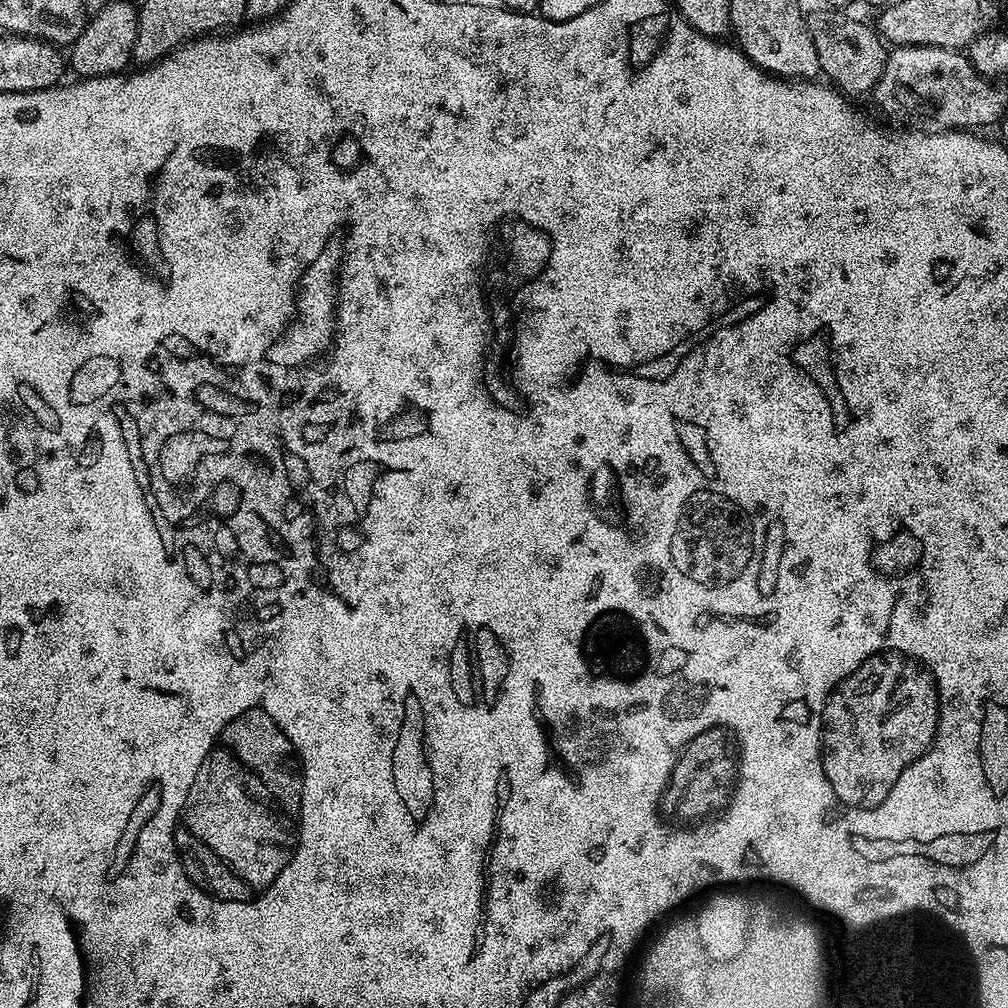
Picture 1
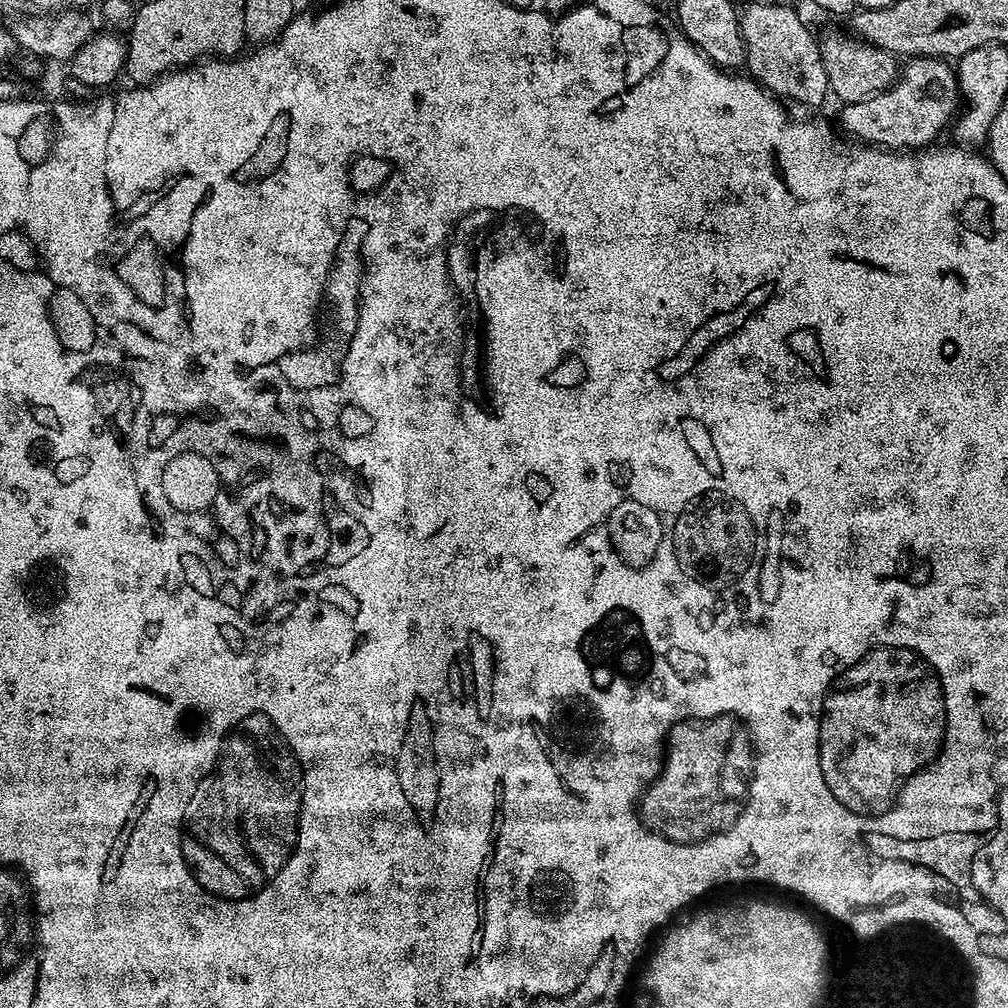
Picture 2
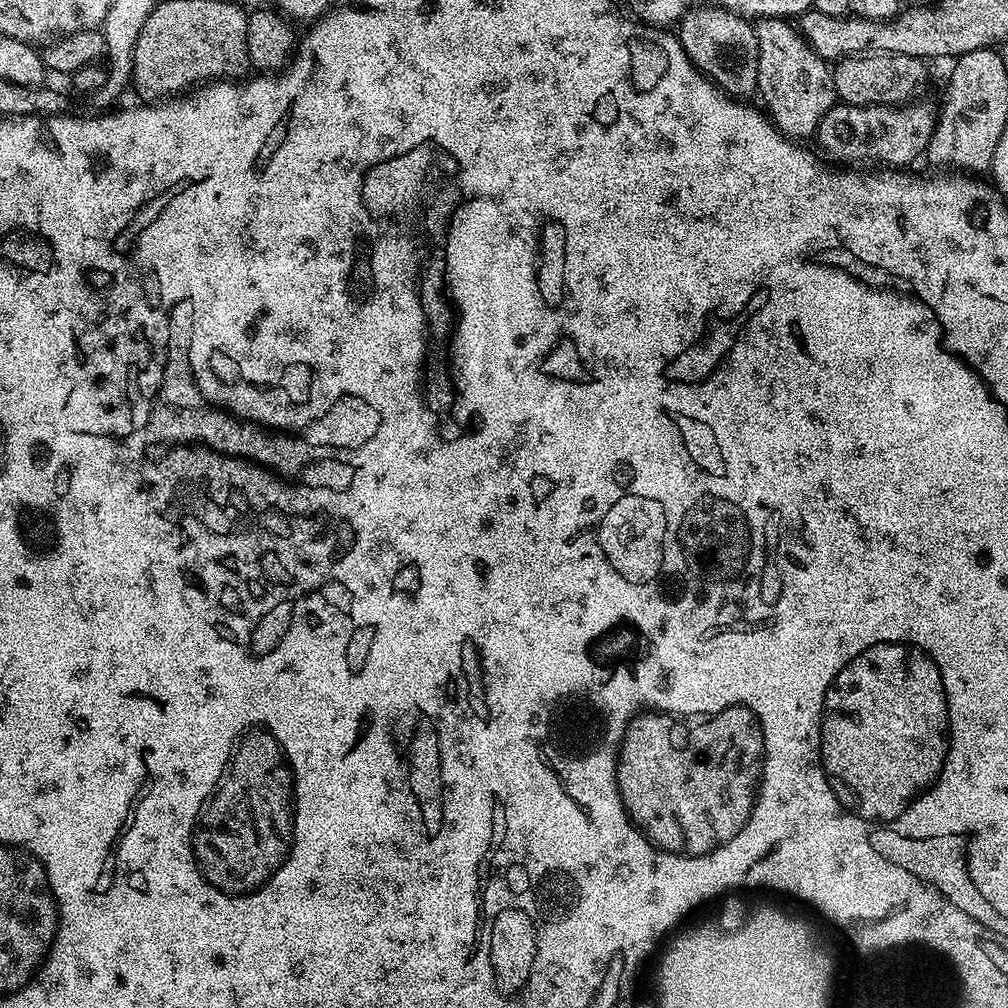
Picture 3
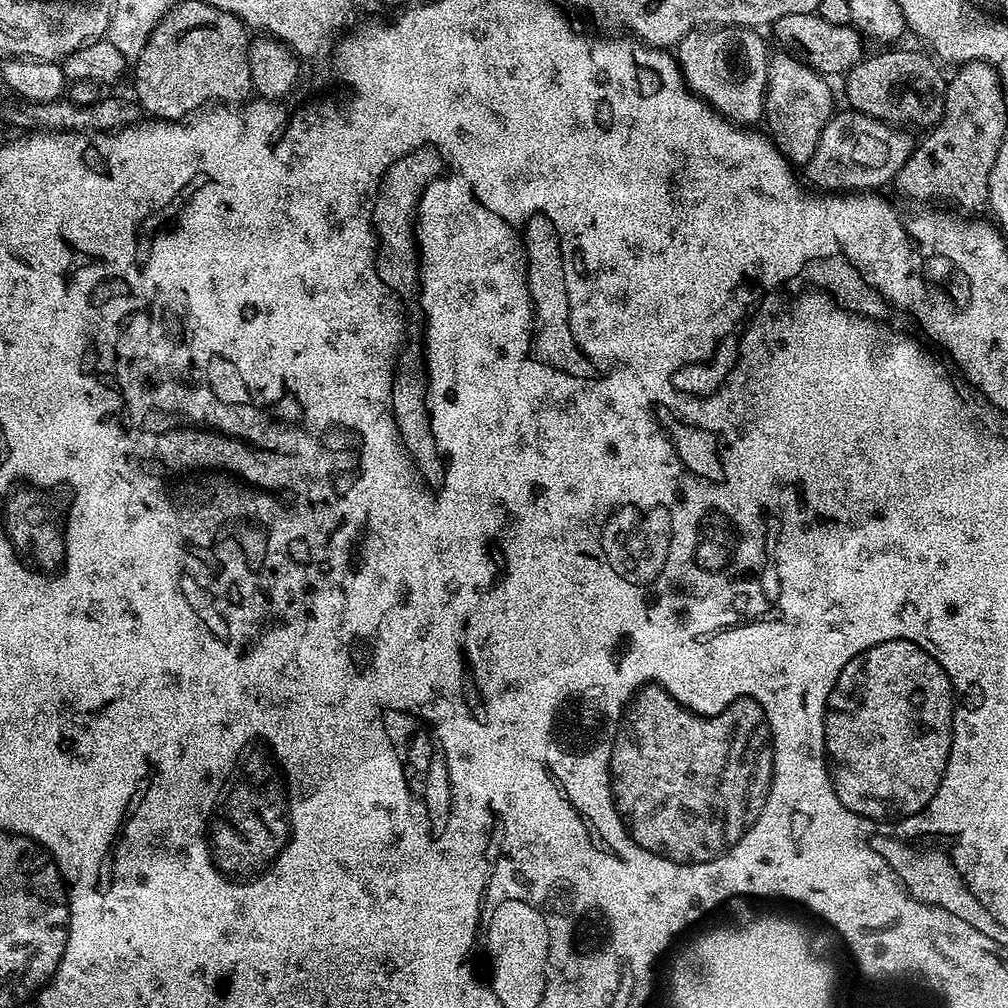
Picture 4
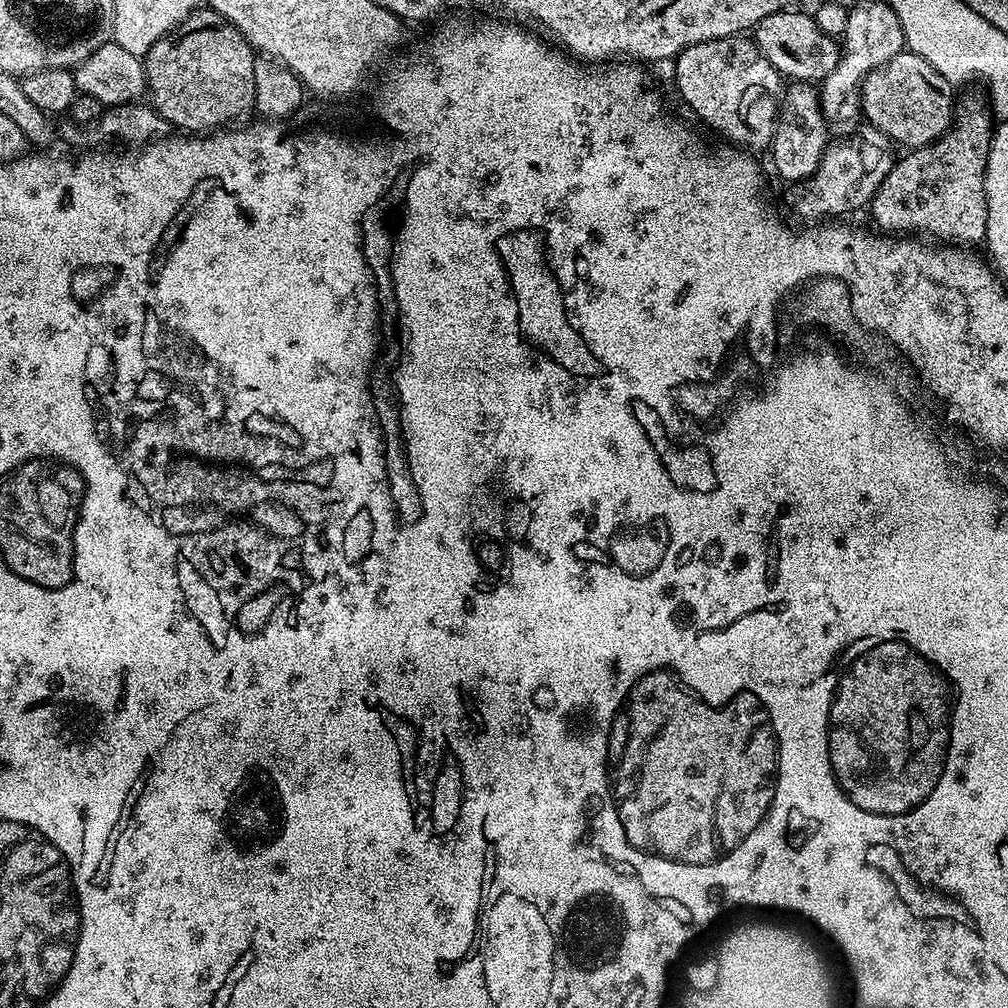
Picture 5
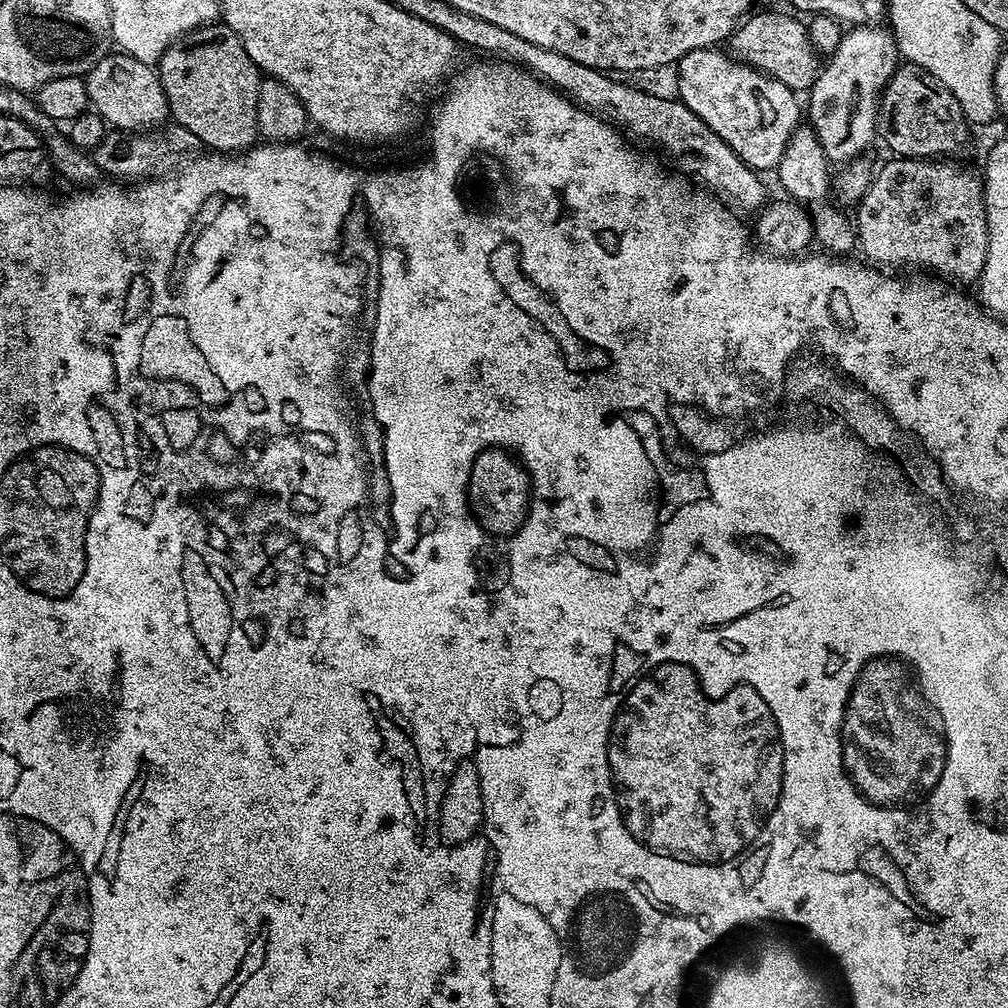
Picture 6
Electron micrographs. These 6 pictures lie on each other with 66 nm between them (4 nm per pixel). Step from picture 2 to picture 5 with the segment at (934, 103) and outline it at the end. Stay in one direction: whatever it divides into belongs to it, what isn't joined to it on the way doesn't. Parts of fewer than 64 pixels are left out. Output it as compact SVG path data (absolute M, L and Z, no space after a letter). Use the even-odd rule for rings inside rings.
M871 126L862 132L829 143L818 170L806 181L795 181L784 192L787 210L801 223L816 224L830 214L850 214L871 203L878 186L885 180L896 161L894 146L887 136Z

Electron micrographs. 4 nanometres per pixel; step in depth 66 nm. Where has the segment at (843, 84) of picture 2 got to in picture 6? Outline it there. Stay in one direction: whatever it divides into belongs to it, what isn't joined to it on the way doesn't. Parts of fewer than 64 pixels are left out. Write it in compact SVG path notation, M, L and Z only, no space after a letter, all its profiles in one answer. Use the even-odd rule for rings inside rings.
M901 63L888 79L880 98L878 136L886 147L900 158L926 160L948 158L960 152L968 140L970 125L958 98L926 70L916 64Z

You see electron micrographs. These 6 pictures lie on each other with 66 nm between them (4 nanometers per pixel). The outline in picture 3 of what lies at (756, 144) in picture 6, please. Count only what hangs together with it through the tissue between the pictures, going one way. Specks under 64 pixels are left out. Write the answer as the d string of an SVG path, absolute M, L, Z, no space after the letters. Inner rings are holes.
M701 6L691 8L681 20L678 21L678 39L680 45L686 50L686 54L693 66L704 73L721 92L728 93L733 98L748 98L748 95L757 91L758 82L758 40L755 27L745 17L737 12L731 12L725 8L713 8Z

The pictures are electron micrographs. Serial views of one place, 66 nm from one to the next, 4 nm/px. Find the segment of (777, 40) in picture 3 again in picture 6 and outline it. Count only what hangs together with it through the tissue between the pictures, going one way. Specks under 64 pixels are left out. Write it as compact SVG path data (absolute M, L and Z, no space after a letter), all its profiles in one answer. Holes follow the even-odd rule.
M801 126L794 130L794 134L790 138L790 142L786 142L786 150L782 154L780 164L775 168L775 175L780 175L780 184L785 188L787 195L791 197L795 203L803 206L812 217L813 234L815 243L821 244L823 251L828 254L848 254L851 248L855 249L858 244L858 237L854 231L853 221L850 219L843 207L837 206L830 199L830 178L828 182L828 168L830 169L830 161L826 153L822 150L822 144L818 142L818 138L814 134L814 130L810 126Z

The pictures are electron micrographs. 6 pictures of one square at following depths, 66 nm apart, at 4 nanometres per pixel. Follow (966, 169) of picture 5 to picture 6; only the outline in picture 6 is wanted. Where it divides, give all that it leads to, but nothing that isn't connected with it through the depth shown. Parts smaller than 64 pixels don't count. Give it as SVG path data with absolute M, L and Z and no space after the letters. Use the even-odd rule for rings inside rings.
M892 158L880 173L877 171L871 177L868 189L855 209L856 216L854 212L854 231L859 251L864 251L873 265L885 269L929 268L932 271L929 273L960 286L975 285L983 276L988 249L984 189L977 173L975 176L952 162L948 158Z

